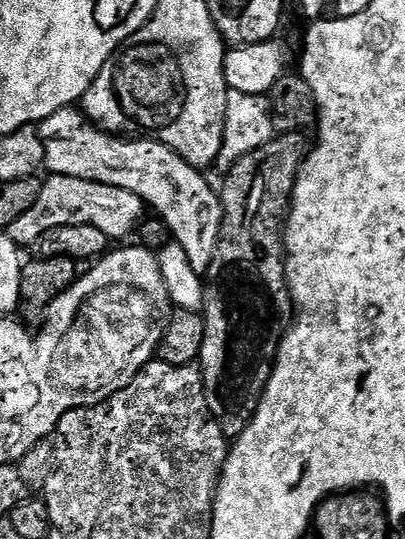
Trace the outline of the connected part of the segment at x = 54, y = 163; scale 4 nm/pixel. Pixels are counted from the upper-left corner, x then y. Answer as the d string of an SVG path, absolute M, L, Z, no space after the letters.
M80 108L54 112L54 116L39 123L38 129L44 145L44 165L49 175L90 180L134 192L151 209L153 206L160 213L157 214L159 221L164 223L174 242L182 246L194 272L207 275L222 232L224 213L220 196L214 186L212 190L211 184L200 175L203 173L182 155L174 153L167 141L136 136L133 142L123 142L123 137L92 125Z

